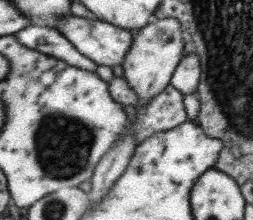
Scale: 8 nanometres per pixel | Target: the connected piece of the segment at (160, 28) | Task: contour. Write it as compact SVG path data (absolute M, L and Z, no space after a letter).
M174 17L153 20L134 33L130 52L124 56L122 62L123 78L128 85L136 91L138 102L132 104L138 114L138 107L146 105L152 97L162 92L170 85L170 81L178 63L184 55L184 38L182 38L182 25Z

